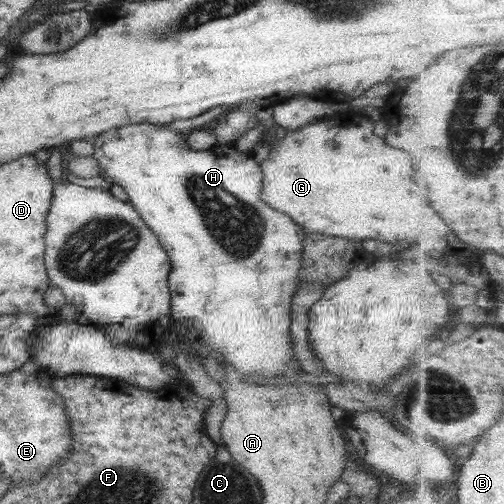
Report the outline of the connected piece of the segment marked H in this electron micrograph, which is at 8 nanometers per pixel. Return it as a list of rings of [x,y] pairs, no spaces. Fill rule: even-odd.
[[[139,122],[112,128],[103,134],[93,138],[92,146],[94,151],[92,157],[98,162],[99,175],[109,185],[120,186],[127,194],[128,204],[139,213],[141,220],[147,228],[155,234],[159,245],[167,253],[171,270],[168,272],[167,286],[170,294],[170,318],[180,324],[184,332],[184,338],[193,344],[208,344],[212,350],[218,352],[224,362],[239,374],[255,374],[261,372],[265,376],[279,377],[280,374],[290,374],[288,368],[296,361],[292,349],[292,336],[290,335],[289,308],[291,298],[298,289],[298,272],[302,265],[302,246],[305,230],[297,226],[285,213],[279,212],[268,206],[261,198],[261,170],[252,155],[238,151],[233,144],[227,144],[228,149],[224,156],[217,156],[212,148],[207,150],[191,150],[186,147],[184,134],[171,131],[166,124],[149,124]]]

